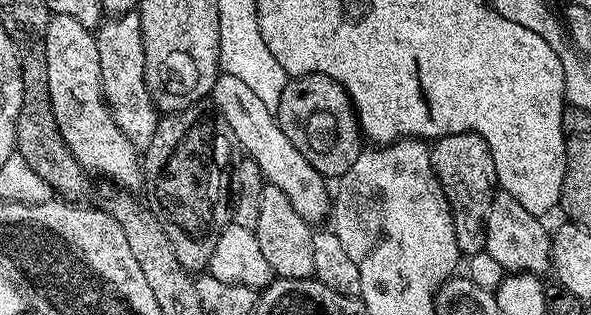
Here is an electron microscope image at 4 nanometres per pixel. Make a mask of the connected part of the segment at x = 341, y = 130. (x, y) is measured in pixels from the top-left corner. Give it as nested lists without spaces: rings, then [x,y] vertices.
[[[299,75],[291,78],[282,91],[277,92],[276,118],[280,129],[293,145],[307,158],[313,169],[327,180],[342,178],[356,157],[364,150],[364,136],[354,111],[354,101],[344,89],[327,75]]]

